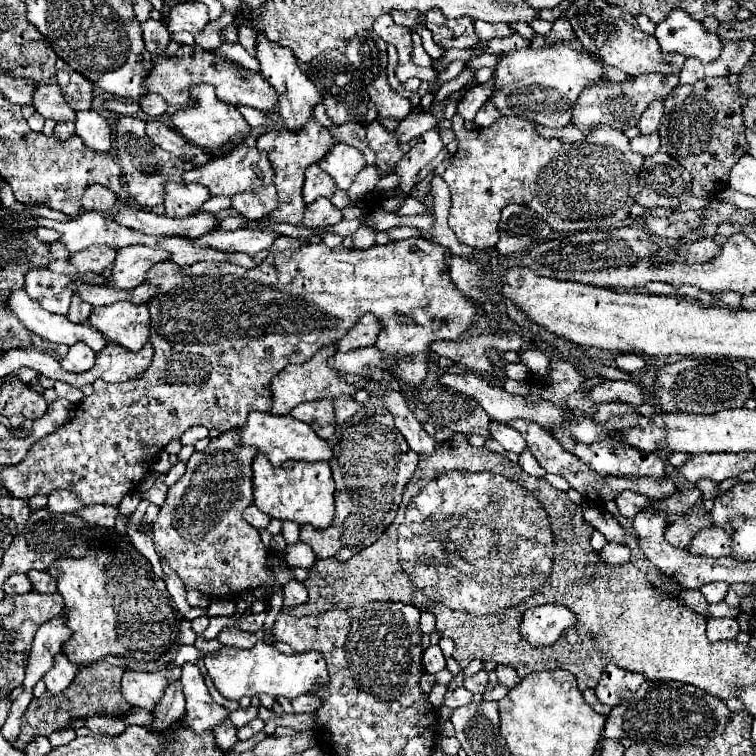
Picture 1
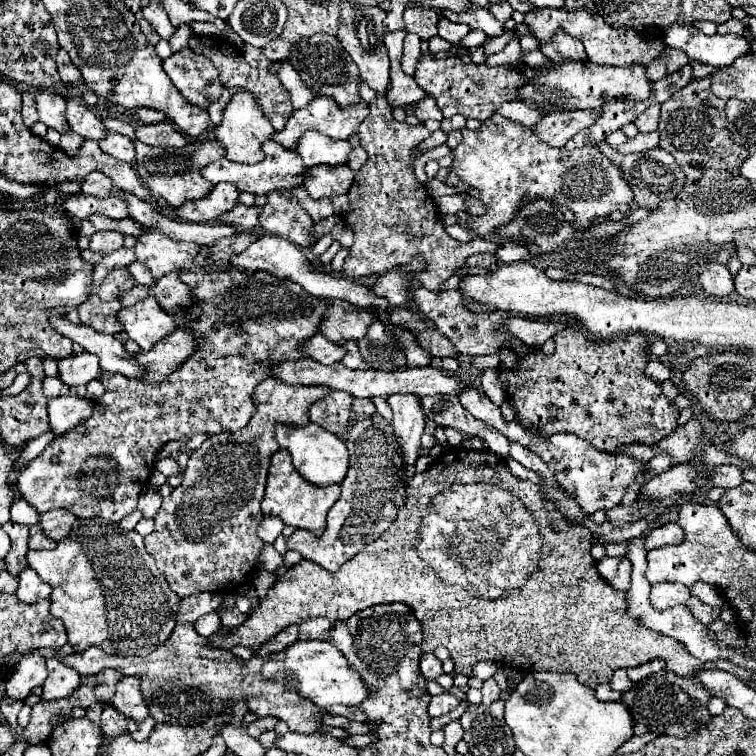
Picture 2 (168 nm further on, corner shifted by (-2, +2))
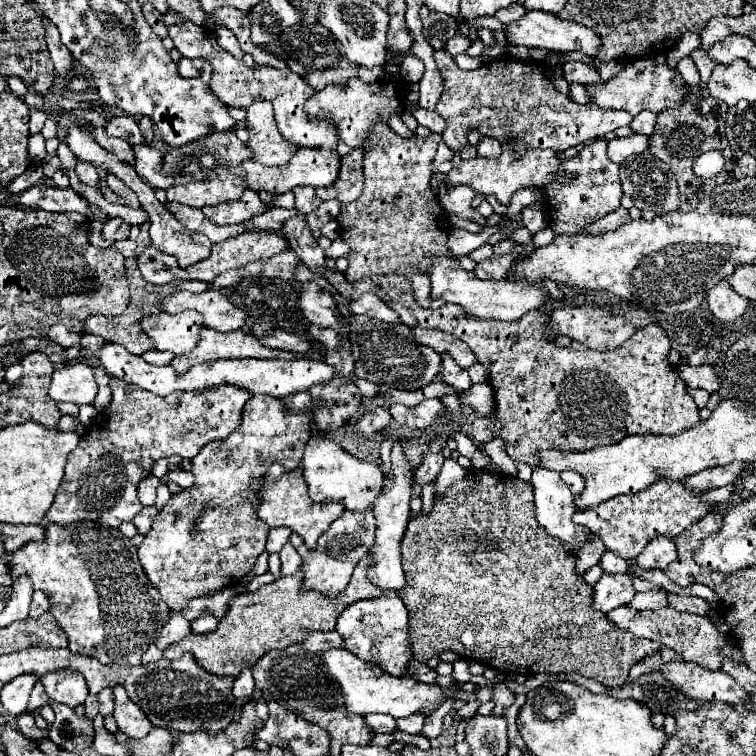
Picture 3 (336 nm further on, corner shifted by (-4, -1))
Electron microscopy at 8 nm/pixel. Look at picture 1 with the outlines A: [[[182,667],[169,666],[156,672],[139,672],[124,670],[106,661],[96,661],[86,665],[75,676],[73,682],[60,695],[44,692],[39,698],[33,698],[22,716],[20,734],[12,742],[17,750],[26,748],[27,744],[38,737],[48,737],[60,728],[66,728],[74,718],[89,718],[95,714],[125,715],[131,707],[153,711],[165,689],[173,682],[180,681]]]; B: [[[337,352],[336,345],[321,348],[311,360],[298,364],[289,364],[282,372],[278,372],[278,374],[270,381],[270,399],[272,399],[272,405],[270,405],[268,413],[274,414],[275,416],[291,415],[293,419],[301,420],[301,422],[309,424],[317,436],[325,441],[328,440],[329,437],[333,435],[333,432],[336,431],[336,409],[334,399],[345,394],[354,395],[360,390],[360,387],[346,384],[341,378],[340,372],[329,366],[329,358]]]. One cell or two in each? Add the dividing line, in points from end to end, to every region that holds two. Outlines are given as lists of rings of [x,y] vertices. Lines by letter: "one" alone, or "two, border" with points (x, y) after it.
A: two, border (125, 670), (120, 677), (119, 688), (122, 698), (131, 706)
B: two, border (333, 399), (322, 397), (312, 401), (301, 402), (290, 414)

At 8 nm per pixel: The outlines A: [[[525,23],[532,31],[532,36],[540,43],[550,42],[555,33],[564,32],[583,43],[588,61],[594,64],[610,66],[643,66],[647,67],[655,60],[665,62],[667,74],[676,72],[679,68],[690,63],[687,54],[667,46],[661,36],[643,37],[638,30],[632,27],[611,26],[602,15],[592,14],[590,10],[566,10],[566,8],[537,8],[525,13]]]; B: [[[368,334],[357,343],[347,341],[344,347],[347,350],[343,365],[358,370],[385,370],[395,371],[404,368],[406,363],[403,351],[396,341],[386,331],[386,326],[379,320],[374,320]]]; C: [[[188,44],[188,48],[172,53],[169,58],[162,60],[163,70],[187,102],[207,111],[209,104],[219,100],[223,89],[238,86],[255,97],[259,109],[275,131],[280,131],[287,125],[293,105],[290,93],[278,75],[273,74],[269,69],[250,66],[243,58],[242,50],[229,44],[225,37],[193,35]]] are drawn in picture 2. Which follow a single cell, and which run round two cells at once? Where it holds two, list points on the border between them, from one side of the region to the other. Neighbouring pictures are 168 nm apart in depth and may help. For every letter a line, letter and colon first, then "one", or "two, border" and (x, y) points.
A: one
B: two, border (357, 343), (360, 355), (372, 368)
C: two, border (188, 47), (202, 53), (212, 62), (218, 77), (226, 86)

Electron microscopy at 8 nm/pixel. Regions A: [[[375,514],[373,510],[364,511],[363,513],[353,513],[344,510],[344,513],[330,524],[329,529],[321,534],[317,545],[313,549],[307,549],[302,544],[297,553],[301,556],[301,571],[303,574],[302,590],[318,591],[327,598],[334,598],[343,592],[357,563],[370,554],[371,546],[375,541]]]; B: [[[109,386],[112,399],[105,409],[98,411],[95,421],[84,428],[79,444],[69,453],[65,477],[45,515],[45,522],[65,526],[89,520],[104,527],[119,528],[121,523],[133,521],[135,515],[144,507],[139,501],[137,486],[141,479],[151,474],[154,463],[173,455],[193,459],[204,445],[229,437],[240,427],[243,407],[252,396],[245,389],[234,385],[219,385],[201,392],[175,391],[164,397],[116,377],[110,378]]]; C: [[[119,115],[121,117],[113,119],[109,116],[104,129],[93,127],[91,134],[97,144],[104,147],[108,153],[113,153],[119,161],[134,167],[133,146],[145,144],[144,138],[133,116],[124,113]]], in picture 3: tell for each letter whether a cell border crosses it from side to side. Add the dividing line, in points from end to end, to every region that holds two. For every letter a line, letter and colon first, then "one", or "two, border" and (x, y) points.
A: one
B: one
C: two, border (103, 130), (110, 136), (126, 140), (132, 146)

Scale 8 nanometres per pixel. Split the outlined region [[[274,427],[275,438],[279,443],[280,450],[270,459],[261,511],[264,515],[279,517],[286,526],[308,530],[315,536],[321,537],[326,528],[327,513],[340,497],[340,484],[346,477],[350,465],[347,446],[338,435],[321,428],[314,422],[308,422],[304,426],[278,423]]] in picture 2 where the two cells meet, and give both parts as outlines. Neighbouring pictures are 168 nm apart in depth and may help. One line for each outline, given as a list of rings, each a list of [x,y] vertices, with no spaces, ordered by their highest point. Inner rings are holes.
[[[308,422],[304,426],[283,425],[278,423],[275,427],[275,438],[282,450],[289,451],[295,469],[302,478],[317,486],[340,485],[347,475],[350,465],[349,453],[346,444],[338,435],[321,428],[314,422]]]
[[[278,450],[270,459],[266,488],[261,501],[264,515],[279,517],[286,526],[293,529],[308,530],[315,536],[323,535],[326,528],[326,516],[340,497],[340,485],[317,486],[302,478],[295,469],[294,462],[287,450]]]

